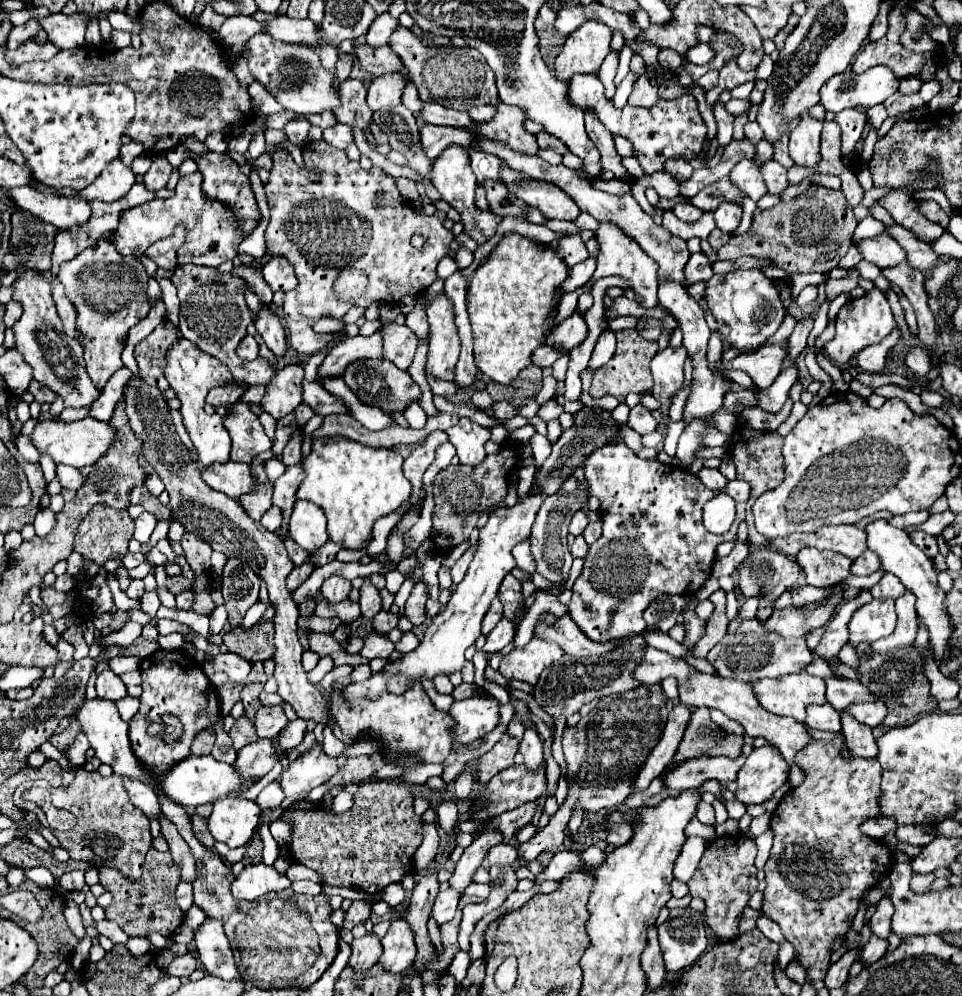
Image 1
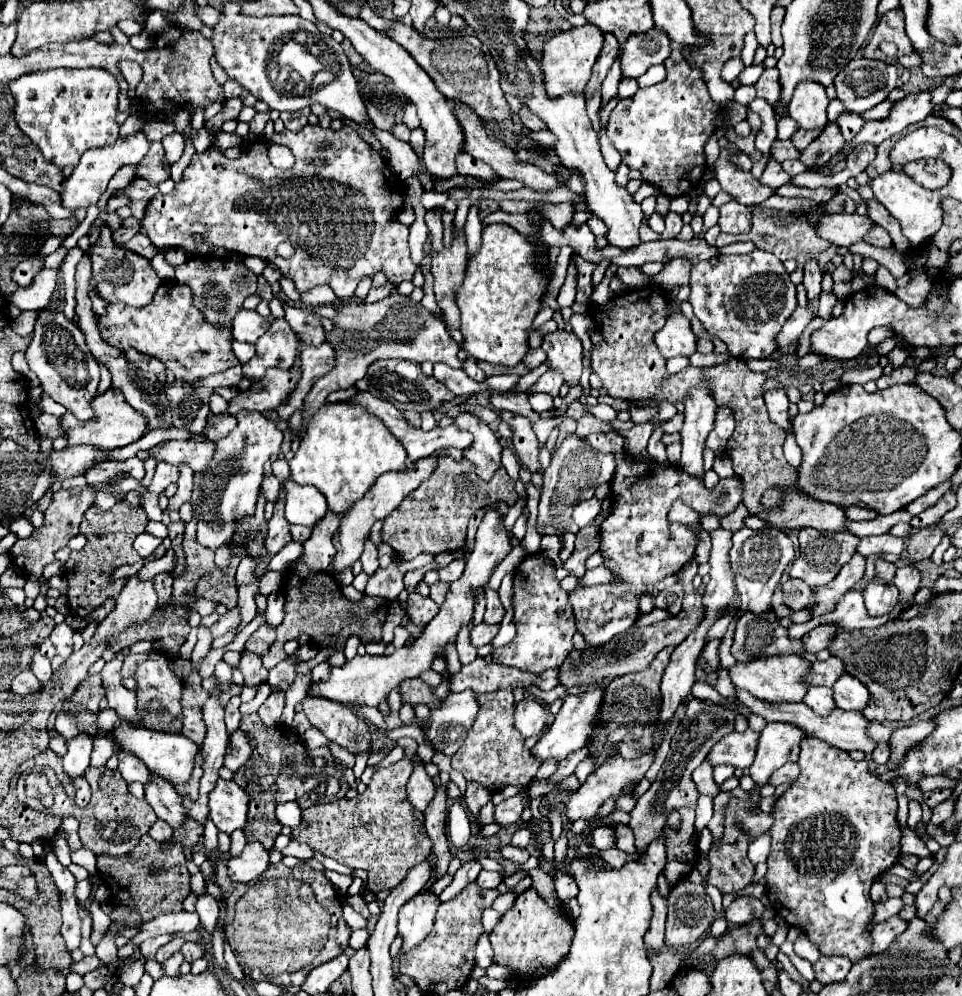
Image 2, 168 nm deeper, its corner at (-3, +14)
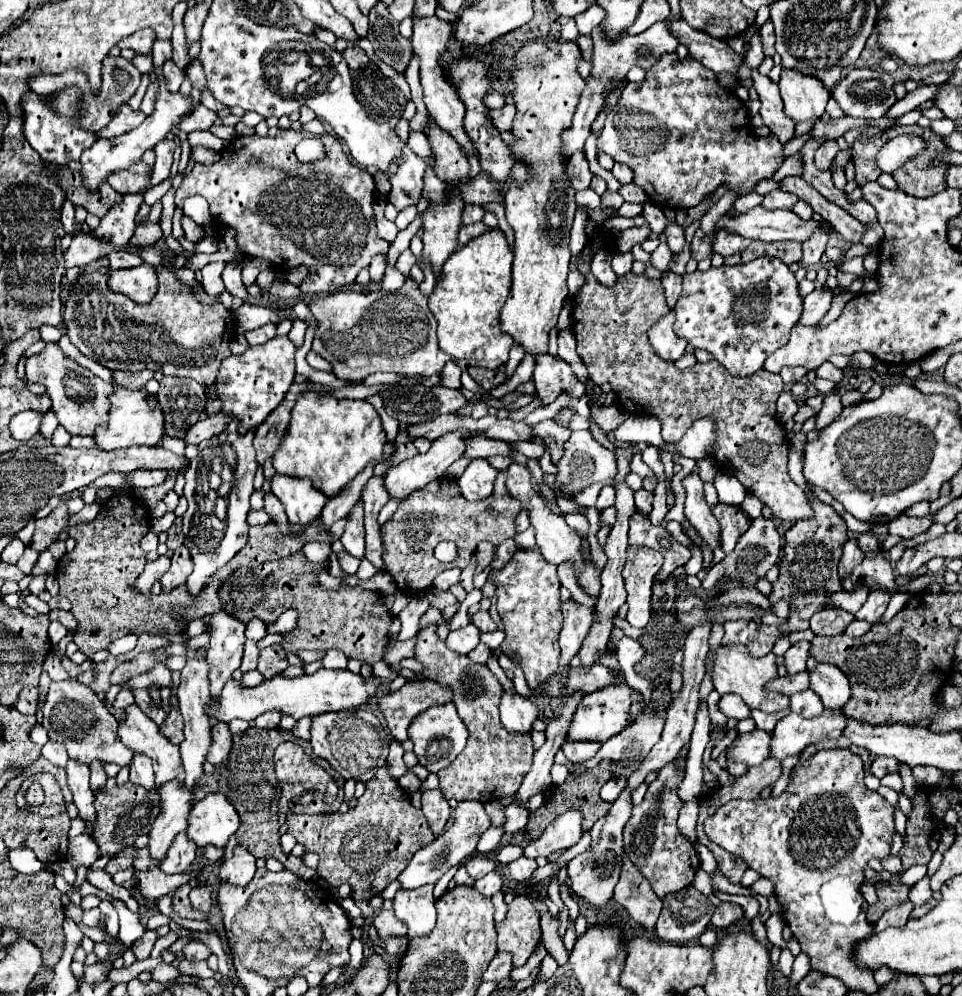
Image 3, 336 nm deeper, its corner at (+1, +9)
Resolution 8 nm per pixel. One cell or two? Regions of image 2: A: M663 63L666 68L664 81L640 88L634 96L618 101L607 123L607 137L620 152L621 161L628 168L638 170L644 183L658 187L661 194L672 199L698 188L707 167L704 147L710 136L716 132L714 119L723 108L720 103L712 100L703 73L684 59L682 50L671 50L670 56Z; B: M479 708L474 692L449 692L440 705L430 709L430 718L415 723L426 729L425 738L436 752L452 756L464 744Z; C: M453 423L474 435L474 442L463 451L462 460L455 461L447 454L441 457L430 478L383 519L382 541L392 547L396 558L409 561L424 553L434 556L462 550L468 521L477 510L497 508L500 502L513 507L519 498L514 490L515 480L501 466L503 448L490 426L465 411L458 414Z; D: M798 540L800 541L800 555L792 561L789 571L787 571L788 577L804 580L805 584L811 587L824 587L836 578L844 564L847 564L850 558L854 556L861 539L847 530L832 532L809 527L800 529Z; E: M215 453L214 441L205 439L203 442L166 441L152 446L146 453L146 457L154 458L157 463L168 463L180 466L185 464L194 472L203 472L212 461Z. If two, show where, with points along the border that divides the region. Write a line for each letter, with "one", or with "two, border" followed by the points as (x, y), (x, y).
A: one
B: one
C: two, border (463, 458), (472, 465), (472, 470), (484, 480), (492, 477), (500, 465)
D: one
E: one

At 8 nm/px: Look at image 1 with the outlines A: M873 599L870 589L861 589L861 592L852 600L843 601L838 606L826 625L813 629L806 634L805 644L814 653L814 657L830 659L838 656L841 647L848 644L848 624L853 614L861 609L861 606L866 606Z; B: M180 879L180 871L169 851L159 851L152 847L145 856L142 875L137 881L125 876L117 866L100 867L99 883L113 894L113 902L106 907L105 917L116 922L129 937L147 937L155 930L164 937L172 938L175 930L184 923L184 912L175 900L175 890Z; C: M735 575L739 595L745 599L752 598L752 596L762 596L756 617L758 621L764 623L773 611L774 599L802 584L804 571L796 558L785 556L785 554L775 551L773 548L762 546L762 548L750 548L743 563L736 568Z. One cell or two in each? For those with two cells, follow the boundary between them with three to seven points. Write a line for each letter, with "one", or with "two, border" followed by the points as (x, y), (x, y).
A: two, border (826, 625), (820, 638), (813, 651)
B: one
C: one

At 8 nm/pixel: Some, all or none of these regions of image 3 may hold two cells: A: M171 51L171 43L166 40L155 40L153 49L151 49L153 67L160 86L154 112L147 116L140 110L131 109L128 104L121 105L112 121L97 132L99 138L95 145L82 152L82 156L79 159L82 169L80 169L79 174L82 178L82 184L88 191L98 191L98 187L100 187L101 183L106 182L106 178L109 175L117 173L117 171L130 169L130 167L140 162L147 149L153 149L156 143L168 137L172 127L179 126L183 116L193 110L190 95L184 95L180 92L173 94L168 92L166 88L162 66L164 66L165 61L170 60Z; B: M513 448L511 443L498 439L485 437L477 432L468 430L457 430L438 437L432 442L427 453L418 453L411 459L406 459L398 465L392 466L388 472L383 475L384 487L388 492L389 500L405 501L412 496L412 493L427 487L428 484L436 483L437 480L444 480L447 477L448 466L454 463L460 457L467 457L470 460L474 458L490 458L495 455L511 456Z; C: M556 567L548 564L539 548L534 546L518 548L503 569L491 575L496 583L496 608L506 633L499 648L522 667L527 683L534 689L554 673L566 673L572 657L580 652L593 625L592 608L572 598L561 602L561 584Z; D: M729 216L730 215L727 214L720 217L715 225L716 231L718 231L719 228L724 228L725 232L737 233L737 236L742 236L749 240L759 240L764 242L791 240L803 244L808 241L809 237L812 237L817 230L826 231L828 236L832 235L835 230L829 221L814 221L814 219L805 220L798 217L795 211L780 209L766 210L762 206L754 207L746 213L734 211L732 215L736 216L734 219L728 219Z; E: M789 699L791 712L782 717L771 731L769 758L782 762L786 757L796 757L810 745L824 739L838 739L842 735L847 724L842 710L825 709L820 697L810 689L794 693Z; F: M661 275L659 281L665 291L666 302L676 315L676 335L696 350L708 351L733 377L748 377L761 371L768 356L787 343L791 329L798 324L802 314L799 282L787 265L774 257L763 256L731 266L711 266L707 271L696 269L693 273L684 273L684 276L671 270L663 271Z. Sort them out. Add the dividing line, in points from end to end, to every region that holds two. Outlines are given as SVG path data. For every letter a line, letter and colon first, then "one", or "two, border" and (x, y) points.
A: two, border (146, 115), (139, 124), (126, 132), (109, 138), (99, 138)
B: two, border (477, 433), (463, 440), (463, 455)
C: two, border (563, 602), (560, 605), (562, 621), (558, 636), (560, 649), (558, 671)
D: one
E: two, border (825, 710), (813, 717), (806, 717), (793, 711), (791, 712)
F: two, border (683, 276), (681, 292), (672, 309)

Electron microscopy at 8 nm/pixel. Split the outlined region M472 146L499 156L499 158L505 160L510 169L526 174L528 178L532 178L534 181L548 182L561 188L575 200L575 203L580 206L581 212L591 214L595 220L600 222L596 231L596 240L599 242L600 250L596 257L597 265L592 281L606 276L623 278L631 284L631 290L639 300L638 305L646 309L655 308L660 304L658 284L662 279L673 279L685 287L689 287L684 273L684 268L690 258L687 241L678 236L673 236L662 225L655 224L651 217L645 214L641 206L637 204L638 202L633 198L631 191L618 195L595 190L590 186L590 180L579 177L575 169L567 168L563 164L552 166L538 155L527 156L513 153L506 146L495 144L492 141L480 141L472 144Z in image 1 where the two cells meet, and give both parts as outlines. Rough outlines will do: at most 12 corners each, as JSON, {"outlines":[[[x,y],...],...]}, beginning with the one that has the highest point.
{"outlines":[[[480,141],[534,181],[554,184],[581,212],[624,230],[658,264],[685,287],[687,241],[658,226],[631,191],[595,190],[575,169]],[[601,222],[591,280],[631,284],[639,306],[660,304],[657,262],[618,226]]]}

